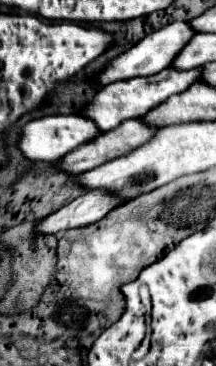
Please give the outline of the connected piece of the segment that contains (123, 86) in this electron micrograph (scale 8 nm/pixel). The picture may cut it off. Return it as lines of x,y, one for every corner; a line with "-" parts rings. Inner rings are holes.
167,67
167,69
163,69
163,71
155,73
155,75
133,77
133,79
125,79
125,81
115,81
115,83
103,87
93,97
93,101
89,101
89,105
85,107
85,111
81,115
93,119
97,123
97,127
103,133
107,133
107,131
115,129
117,125
121,125
125,119
143,117
143,113
147,113
147,109
153,109
155,105
167,101
175,93
183,93
197,79
199,79
199,67
191,69
191,71
177,71
173,67

